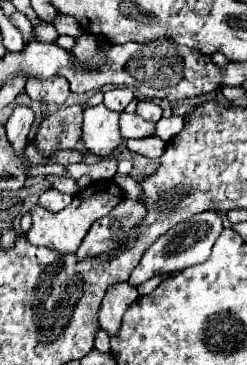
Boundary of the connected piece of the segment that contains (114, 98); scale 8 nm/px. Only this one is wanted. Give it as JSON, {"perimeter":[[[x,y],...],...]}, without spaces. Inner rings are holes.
{"perimeter":[[[110,90],[104,92],[104,106],[112,108],[114,112],[122,112],[134,100],[132,90]]]}

